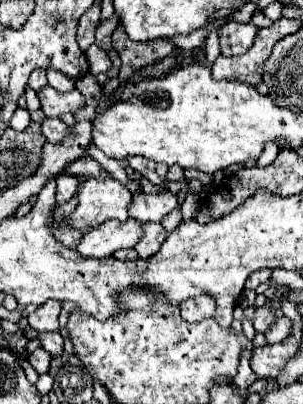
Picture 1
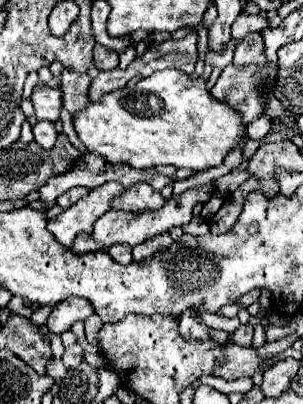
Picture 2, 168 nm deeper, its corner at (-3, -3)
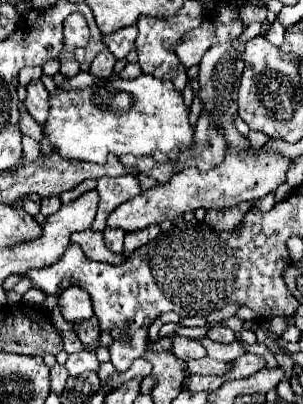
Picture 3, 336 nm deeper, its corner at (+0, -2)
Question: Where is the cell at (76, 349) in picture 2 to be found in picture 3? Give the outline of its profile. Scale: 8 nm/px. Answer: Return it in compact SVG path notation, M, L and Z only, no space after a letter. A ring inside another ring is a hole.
M86 350L70 354L68 362L66 362L66 368L72 376L80 376L86 370L98 370L98 366L100 366L100 362L96 360L96 356L92 352L86 352Z

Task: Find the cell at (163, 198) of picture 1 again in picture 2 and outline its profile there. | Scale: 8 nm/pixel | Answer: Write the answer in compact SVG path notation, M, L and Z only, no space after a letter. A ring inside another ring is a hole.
M135 183L129 189L125 189L119 197L115 197L111 209L123 209L123 211L147 211L157 209L165 199L149 187L149 183Z

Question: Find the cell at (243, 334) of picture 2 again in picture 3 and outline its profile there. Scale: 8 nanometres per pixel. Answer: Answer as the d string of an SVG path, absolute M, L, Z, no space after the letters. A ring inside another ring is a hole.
M216 326L216 328L210 328L208 330L208 338L214 340L214 342L222 342L222 344L230 344L236 340L236 334L234 330L226 328L226 326Z

